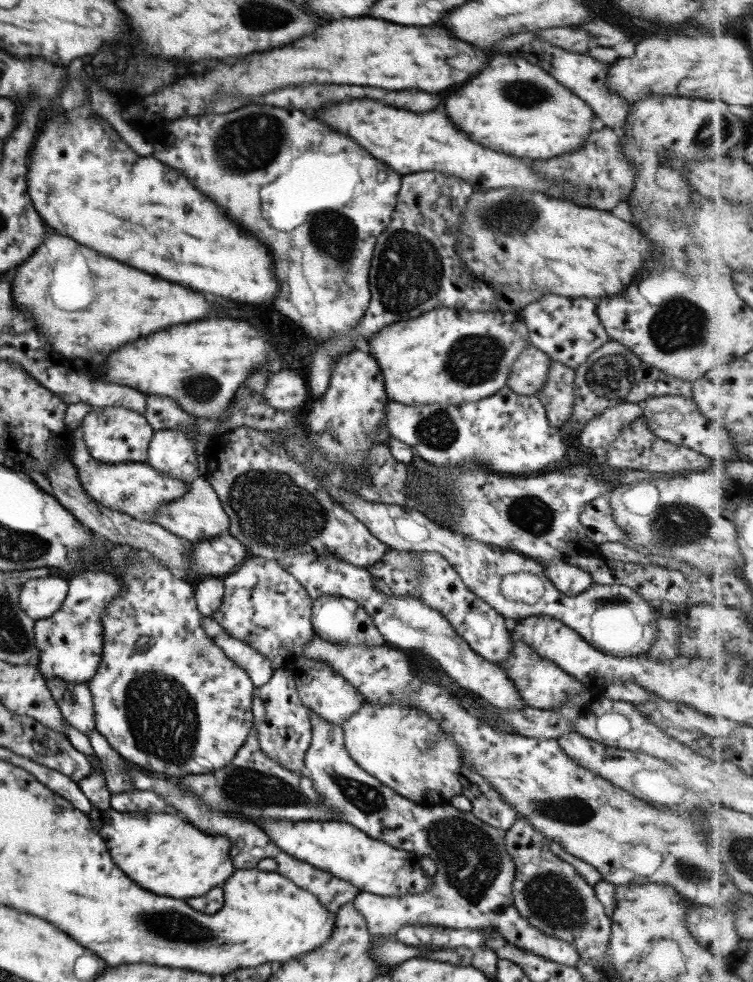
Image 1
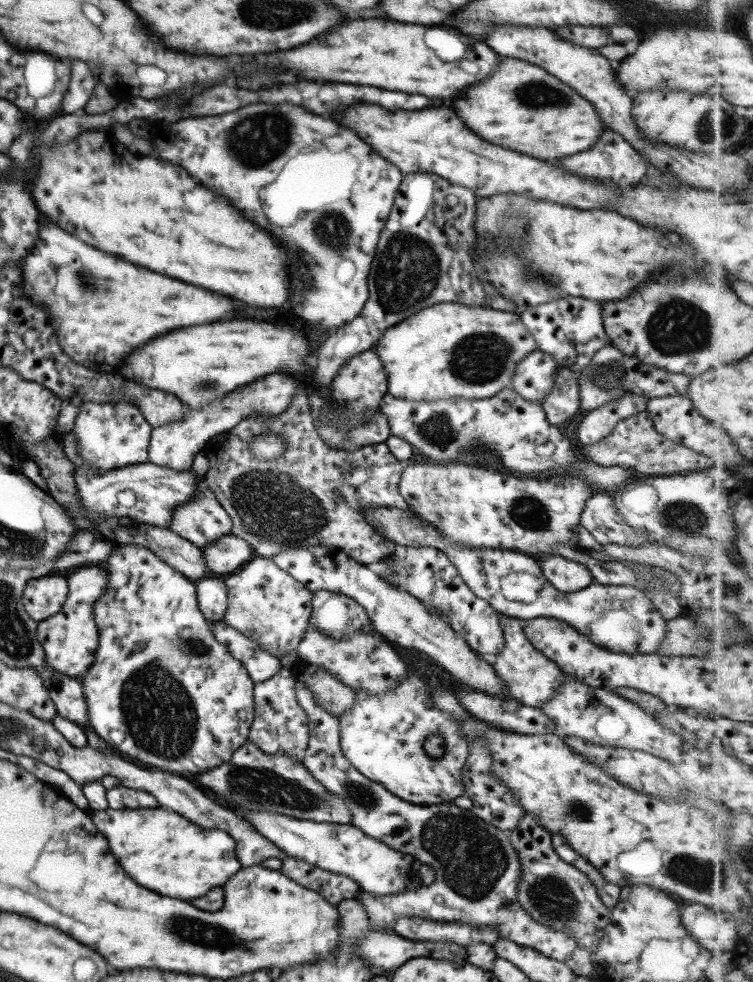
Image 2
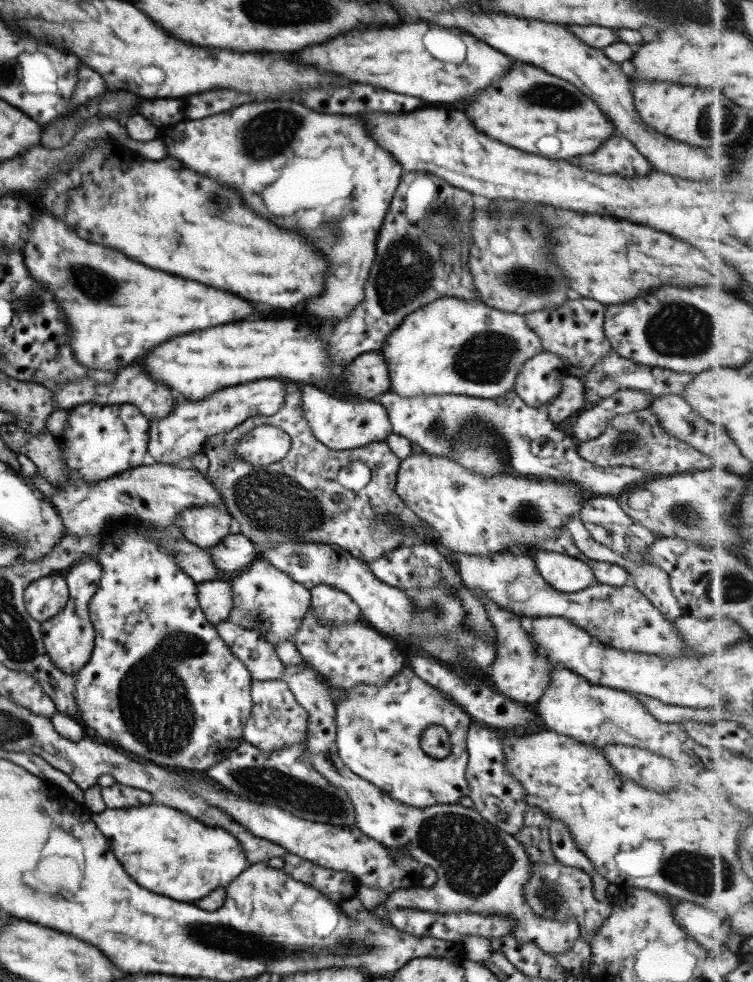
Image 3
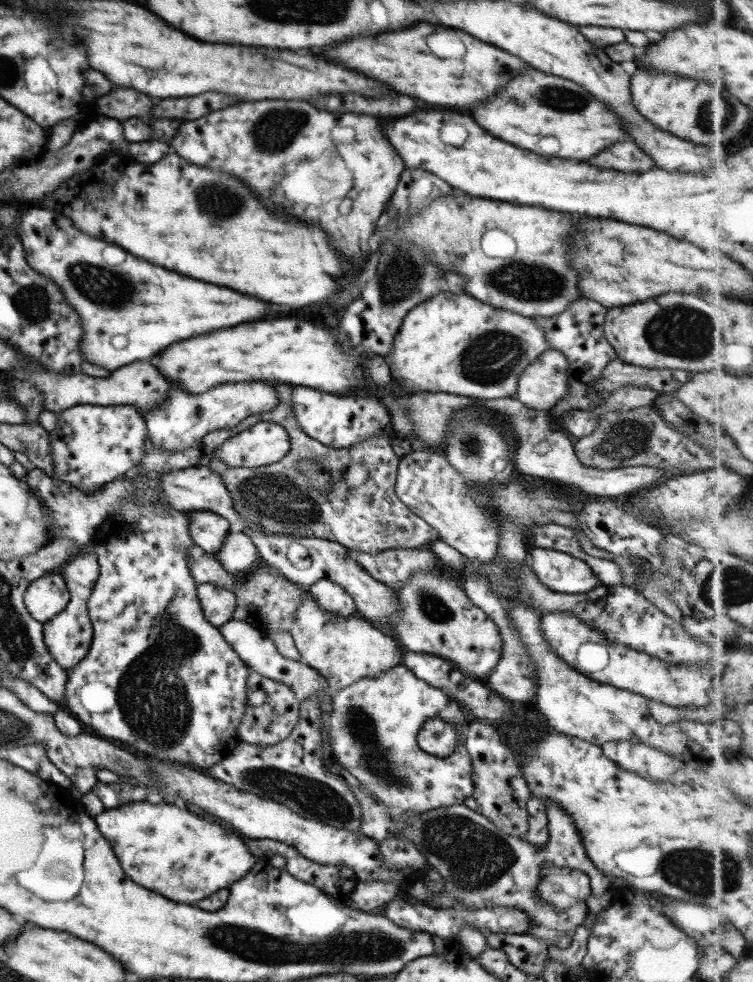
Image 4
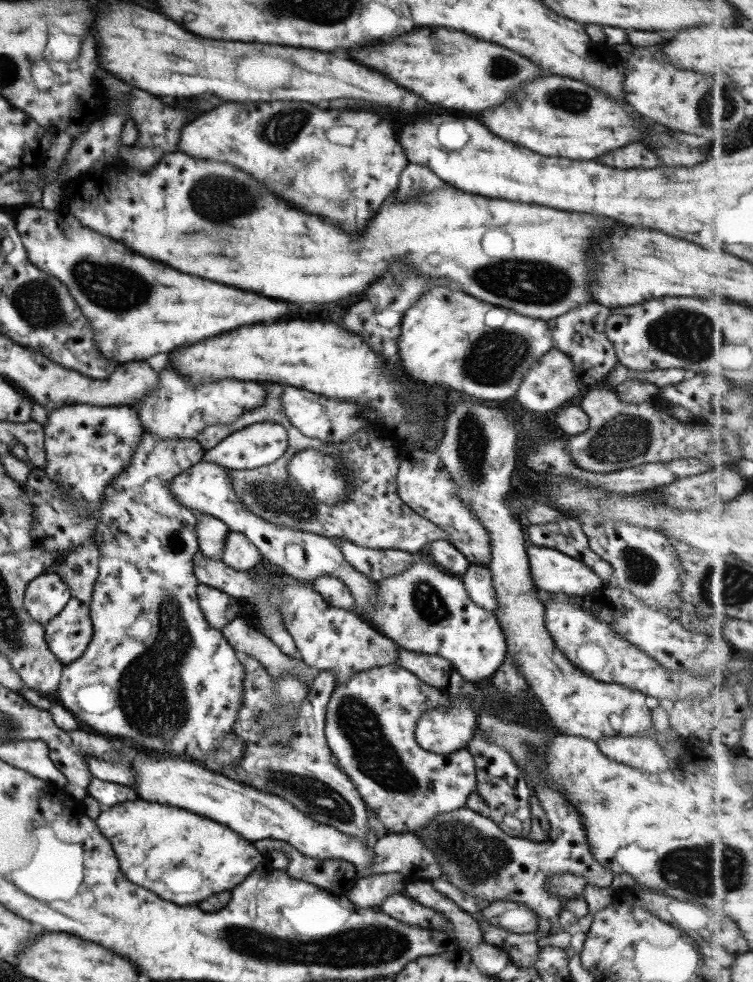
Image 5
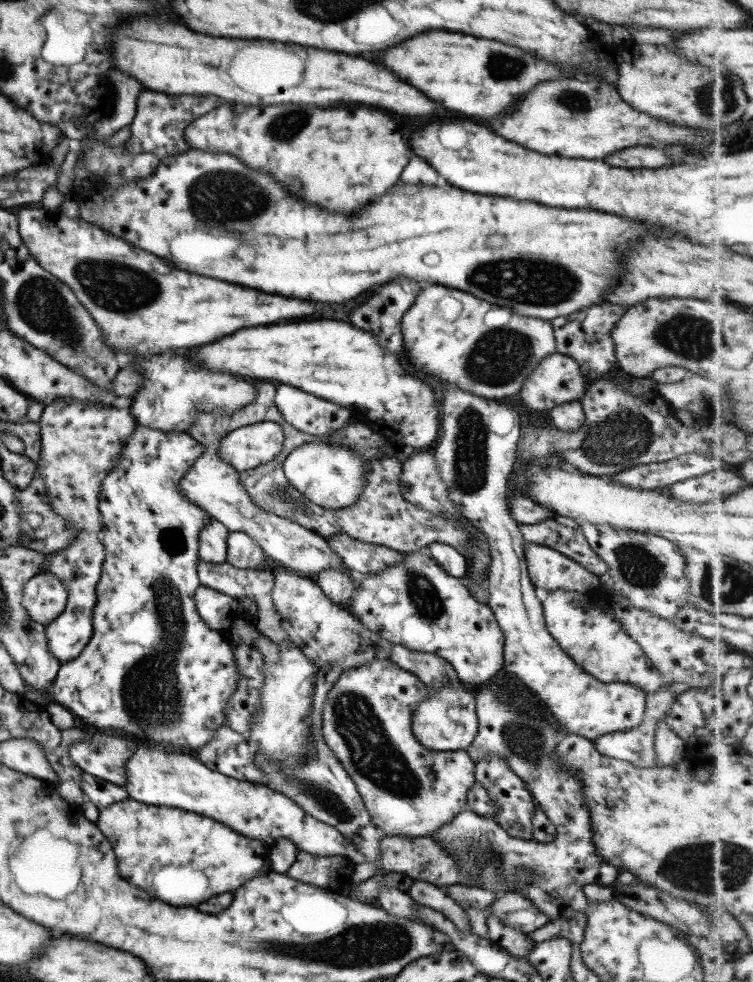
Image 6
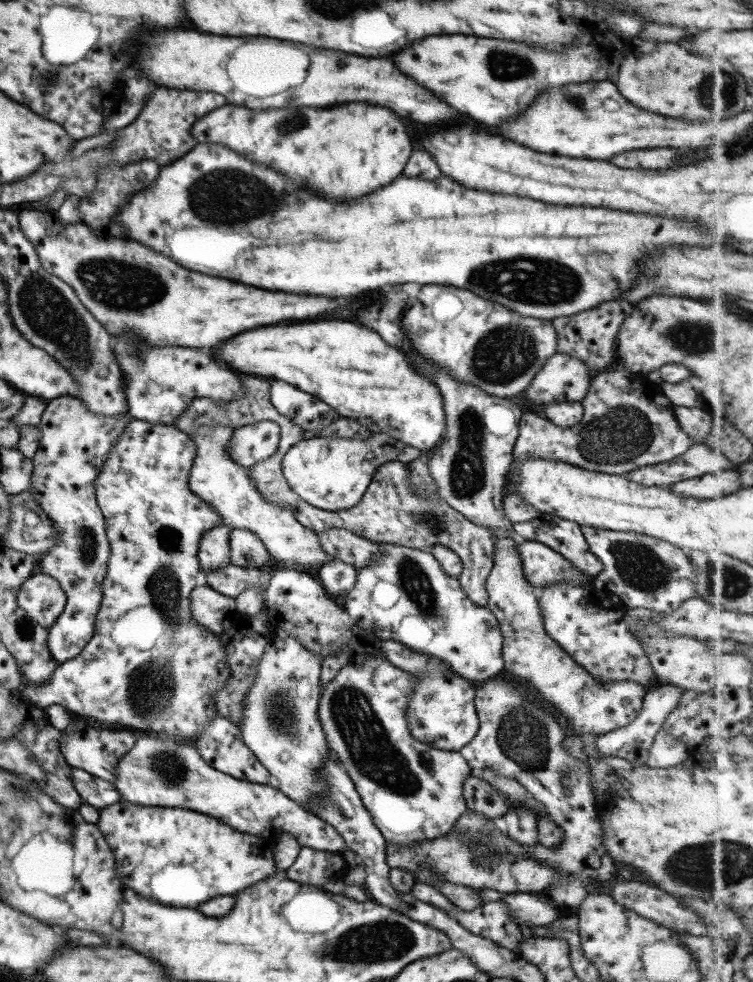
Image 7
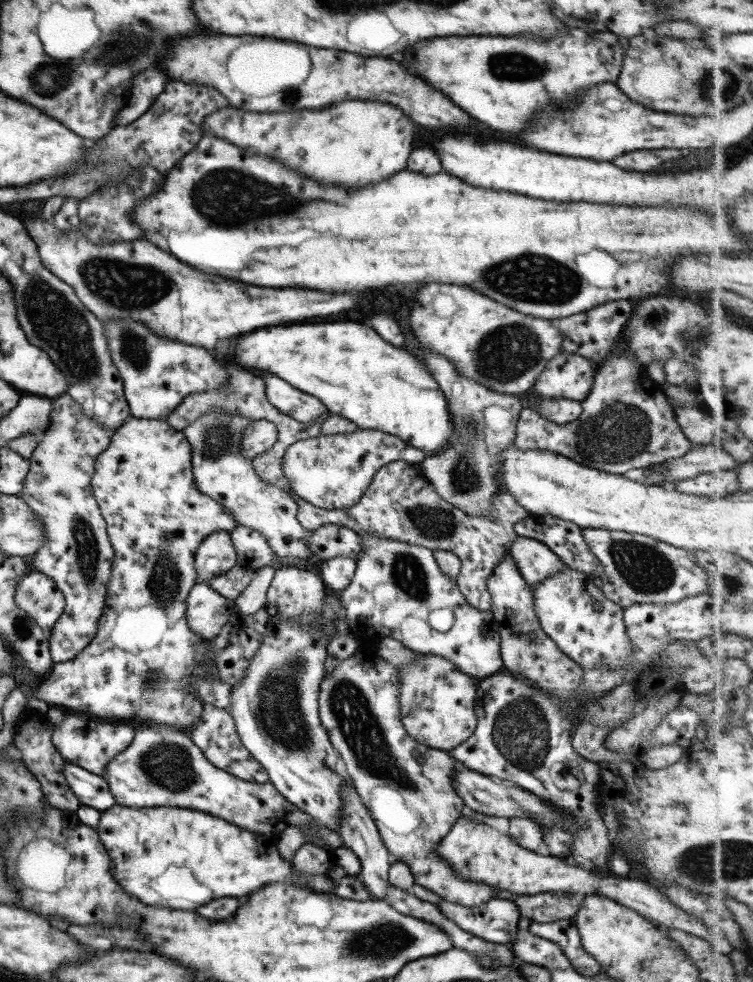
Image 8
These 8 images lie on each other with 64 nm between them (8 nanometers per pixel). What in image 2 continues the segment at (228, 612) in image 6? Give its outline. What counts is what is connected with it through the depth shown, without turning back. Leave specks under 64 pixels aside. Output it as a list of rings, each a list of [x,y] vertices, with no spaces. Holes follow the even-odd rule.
[[[209,576],[194,582],[198,609],[206,621],[219,621],[226,609],[227,593],[222,577]]]

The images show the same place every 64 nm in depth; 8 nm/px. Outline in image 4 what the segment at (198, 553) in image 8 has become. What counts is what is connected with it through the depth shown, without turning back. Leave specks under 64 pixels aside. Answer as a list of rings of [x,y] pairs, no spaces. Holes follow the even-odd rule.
[[[188,511],[188,533],[203,552],[215,555],[229,533],[228,522],[211,511]]]

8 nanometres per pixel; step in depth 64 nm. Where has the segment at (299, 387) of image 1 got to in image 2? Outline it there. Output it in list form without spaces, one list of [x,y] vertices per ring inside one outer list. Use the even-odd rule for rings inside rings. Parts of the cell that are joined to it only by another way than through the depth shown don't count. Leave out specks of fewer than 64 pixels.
[[[269,374],[261,379],[238,387],[225,396],[206,404],[201,410],[183,405],[184,417],[173,422],[166,422],[161,427],[153,428],[147,445],[147,460],[157,466],[165,466],[171,470],[191,471],[193,456],[203,449],[203,445],[212,437],[232,430],[249,413],[279,415],[291,404],[297,392],[298,379],[285,374]]]

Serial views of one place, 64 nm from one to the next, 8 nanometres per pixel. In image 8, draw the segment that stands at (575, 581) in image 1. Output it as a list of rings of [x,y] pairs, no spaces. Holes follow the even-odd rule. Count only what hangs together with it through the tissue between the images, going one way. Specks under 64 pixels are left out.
[[[517,535],[505,548],[513,557],[521,578],[530,585],[549,579],[559,573],[565,565],[545,544],[531,538]]]

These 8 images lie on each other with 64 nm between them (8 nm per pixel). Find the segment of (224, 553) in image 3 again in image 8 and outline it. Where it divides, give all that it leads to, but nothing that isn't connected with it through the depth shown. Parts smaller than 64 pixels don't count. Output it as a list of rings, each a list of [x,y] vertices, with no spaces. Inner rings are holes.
[[[237,525],[228,533],[236,552],[237,565],[255,570],[271,564],[274,552],[270,550],[267,541],[260,532],[248,526]]]

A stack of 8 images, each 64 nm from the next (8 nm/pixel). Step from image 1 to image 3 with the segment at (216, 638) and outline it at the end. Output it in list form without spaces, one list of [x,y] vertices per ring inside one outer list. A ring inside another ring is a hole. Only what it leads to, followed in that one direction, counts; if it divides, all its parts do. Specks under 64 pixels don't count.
[[[229,621],[217,623],[215,626],[217,636],[225,643],[225,646],[237,657],[249,671],[250,678],[255,680],[281,679],[284,680],[289,690],[294,695],[294,699],[302,706],[307,713],[308,743],[306,744],[306,755],[309,764],[325,779],[331,782],[333,787],[339,787],[339,790],[345,792],[347,798],[351,800],[354,812],[354,826],[357,827],[369,839],[375,840],[378,844],[388,848],[400,848],[406,854],[410,854],[413,860],[416,860],[420,866],[429,865],[436,872],[436,881],[430,887],[414,887],[409,892],[398,893],[390,892],[385,896],[383,903],[373,907],[371,914],[375,918],[388,922],[389,915],[393,911],[403,910],[403,908],[415,908],[415,910],[435,913],[435,915],[447,915],[447,913],[473,913],[477,915],[501,915],[501,917],[514,918],[516,925],[510,932],[510,935],[521,942],[532,942],[537,948],[540,948],[547,954],[559,954],[565,952],[573,946],[575,936],[571,938],[565,935],[565,924],[559,923],[552,918],[537,917],[531,908],[527,906],[522,895],[522,885],[527,882],[531,876],[529,872],[529,862],[527,853],[521,845],[515,841],[513,835],[504,830],[489,824],[480,814],[471,808],[464,808],[457,804],[441,804],[427,808],[411,808],[397,804],[395,800],[383,794],[377,786],[371,786],[369,782],[361,780],[359,776],[347,768],[337,756],[335,746],[335,719],[334,703],[328,692],[329,687],[324,684],[319,673],[309,666],[300,663],[297,665],[283,664],[277,658],[274,647],[266,640],[263,640],[256,632],[245,630]]]

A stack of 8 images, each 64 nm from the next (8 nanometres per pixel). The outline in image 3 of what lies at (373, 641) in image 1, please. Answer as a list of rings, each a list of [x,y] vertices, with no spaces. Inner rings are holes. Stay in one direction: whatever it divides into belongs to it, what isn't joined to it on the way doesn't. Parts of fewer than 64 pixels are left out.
[[[318,584],[308,590],[310,608],[323,626],[339,628],[352,622],[360,622],[360,608],[344,593],[326,584]]]

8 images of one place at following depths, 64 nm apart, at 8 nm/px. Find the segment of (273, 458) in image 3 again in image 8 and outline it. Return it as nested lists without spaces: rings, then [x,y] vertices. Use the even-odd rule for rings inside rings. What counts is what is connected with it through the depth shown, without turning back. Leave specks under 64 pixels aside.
[[[268,420],[251,421],[248,429],[245,429],[243,438],[239,440],[238,450],[244,458],[251,460],[254,456],[263,454],[269,450],[277,439],[276,426]]]

